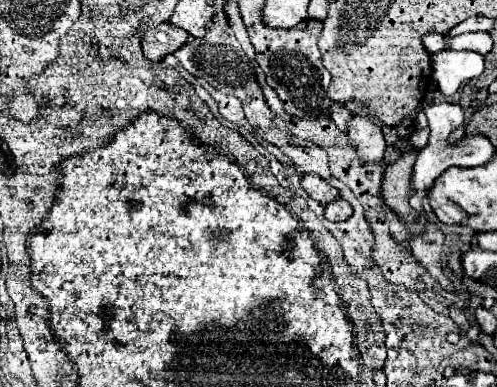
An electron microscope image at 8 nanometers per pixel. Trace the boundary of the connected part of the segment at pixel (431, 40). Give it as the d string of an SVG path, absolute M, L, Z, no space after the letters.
M428 34L428 36L424 36L426 40L424 40L424 46L426 46L426 50L430 52L430 54L436 54L436 52L440 52L440 50L446 50L446 38L442 36L442 34Z

